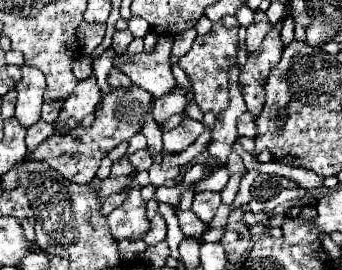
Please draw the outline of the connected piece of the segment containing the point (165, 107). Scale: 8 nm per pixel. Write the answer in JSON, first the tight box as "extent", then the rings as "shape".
{"extent":[153,86,185,124],"shape":[[[177,86],[173,92],[169,92],[169,96],[161,96],[161,100],[153,102],[153,118],[157,124],[163,124],[169,120],[169,116],[183,112],[185,106],[185,92]]]}

